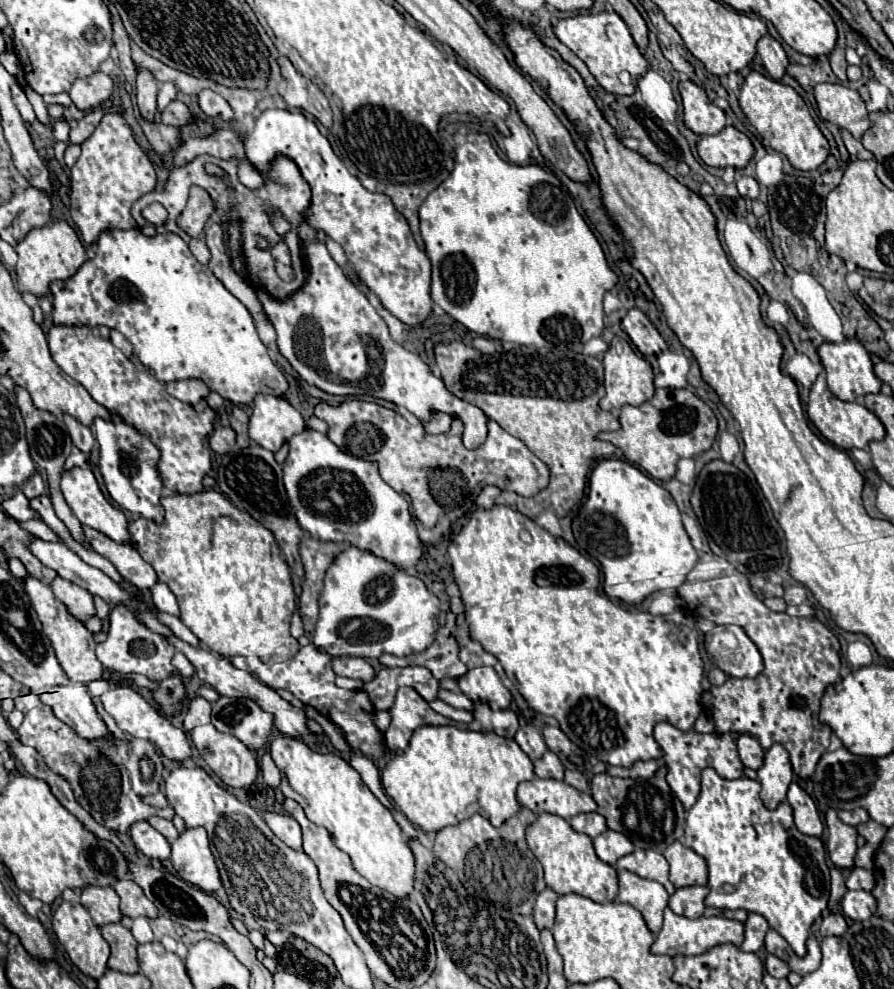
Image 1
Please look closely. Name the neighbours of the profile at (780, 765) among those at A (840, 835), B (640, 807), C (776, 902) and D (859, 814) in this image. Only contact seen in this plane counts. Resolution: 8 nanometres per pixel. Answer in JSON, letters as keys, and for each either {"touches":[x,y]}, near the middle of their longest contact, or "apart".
{"A":"apart","B":"apart","C":{"touches":[763,802]},"D":"apart"}

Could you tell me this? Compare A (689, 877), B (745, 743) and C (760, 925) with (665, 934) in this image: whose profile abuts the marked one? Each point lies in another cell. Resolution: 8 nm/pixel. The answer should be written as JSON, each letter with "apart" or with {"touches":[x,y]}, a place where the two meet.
{"A":"apart","B":"apart","C":{"touches":[743,934]}}

